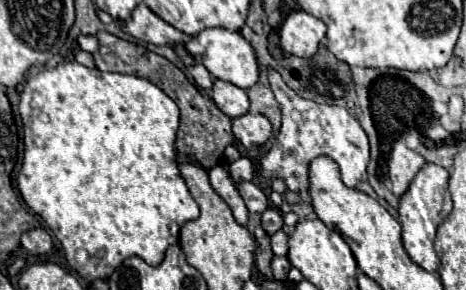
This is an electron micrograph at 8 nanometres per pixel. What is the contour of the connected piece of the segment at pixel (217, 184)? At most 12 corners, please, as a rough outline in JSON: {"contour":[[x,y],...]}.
{"contour":[[221,166],[209,170],[213,190],[227,202],[235,220],[247,226],[247,206]]}

